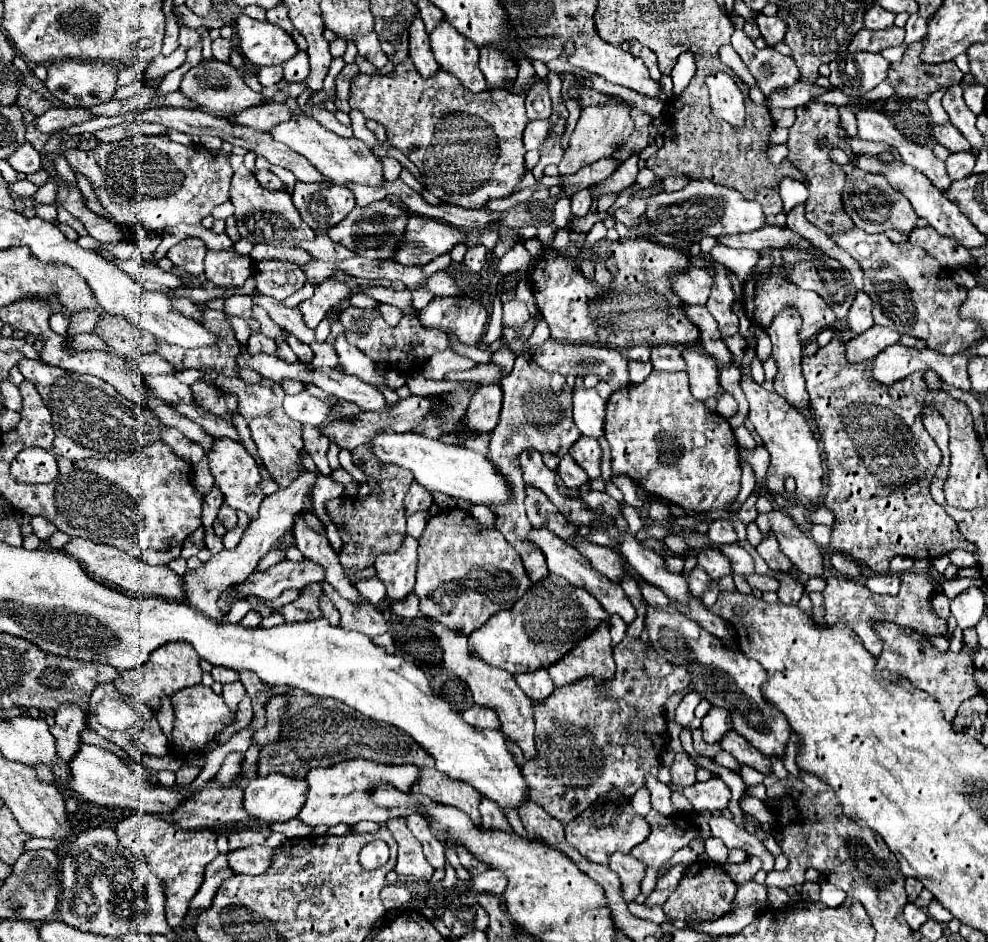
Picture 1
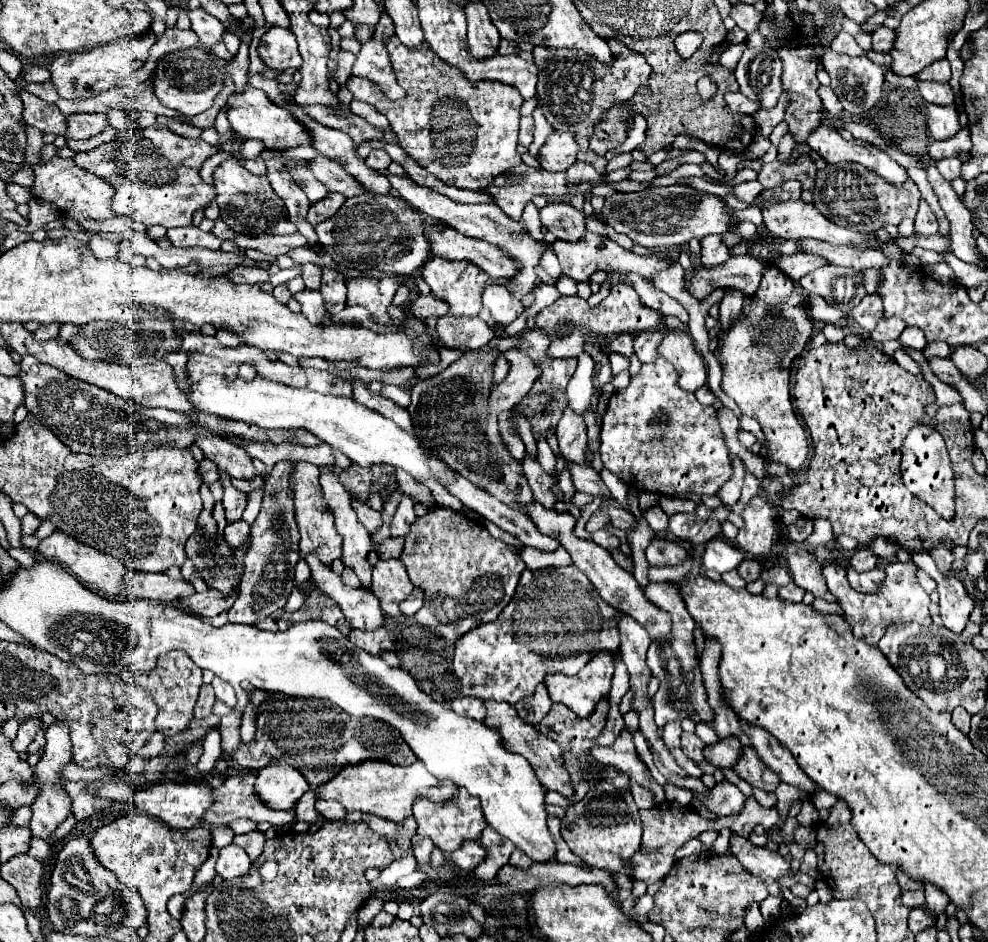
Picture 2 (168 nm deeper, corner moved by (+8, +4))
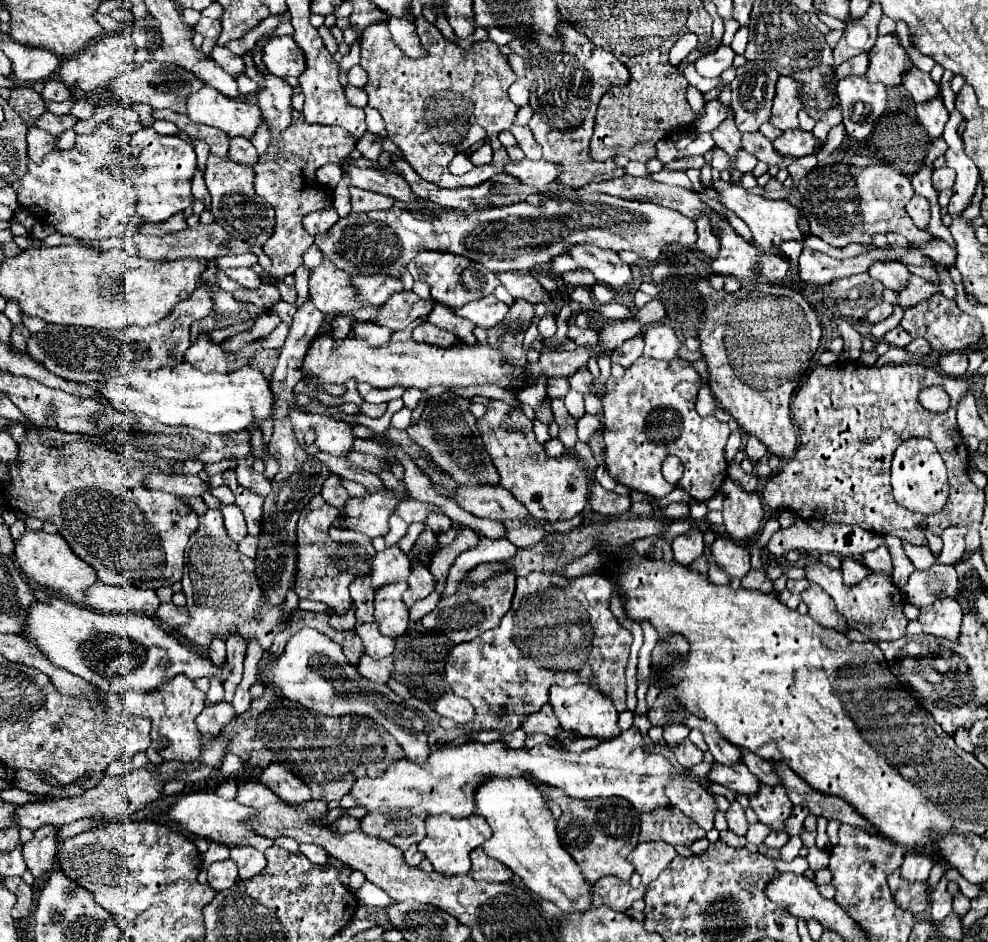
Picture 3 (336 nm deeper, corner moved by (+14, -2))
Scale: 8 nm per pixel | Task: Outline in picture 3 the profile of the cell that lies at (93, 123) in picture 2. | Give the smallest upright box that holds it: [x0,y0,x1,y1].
[35,112,77,136]

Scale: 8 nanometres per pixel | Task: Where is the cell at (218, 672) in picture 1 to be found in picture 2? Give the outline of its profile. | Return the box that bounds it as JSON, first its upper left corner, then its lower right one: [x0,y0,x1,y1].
[211,676,237,706]

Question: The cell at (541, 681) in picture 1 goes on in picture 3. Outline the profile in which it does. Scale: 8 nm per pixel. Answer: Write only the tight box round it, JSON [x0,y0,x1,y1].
[523,704,559,738]

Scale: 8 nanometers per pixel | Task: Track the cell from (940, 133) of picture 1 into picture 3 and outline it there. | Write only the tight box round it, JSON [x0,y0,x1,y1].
[915,96,949,138]

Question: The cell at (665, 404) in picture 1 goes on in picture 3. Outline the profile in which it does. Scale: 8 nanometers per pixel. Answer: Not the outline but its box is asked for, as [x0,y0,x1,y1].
[601,356,731,502]

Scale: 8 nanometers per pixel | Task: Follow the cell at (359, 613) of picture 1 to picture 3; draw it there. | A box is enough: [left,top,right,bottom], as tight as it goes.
[357,654,393,684]

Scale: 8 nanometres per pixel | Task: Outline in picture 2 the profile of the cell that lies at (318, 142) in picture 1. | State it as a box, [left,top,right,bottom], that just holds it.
[227,86,313,150]

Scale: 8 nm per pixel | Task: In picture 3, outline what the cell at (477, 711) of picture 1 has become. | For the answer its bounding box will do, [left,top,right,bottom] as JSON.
[435,694,473,724]

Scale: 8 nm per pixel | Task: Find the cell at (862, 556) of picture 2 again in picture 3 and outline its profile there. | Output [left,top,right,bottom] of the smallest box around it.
[863,544,893,574]

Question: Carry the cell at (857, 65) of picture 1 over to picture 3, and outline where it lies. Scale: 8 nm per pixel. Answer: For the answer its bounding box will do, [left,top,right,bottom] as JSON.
[837,76,887,140]

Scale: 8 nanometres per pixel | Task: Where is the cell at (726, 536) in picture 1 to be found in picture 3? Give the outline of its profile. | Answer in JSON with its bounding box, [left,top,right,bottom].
[671,530,703,564]

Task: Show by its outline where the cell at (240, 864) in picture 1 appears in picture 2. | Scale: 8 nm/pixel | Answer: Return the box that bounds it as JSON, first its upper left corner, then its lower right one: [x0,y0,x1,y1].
[215,844,251,880]

